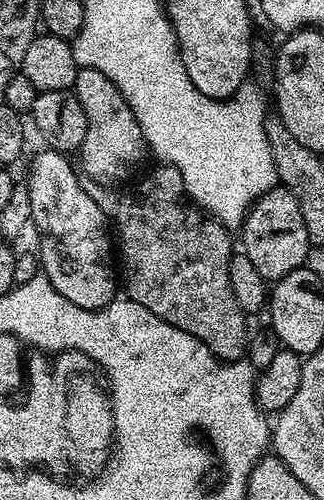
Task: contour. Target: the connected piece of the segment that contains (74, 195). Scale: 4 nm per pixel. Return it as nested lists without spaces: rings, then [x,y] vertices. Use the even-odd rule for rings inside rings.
[[[54,152],[53,169],[47,162],[37,165],[37,181],[45,185],[53,173],[53,189],[30,188],[30,211],[32,224],[45,232],[41,241],[39,261],[44,276],[48,277],[55,291],[63,299],[71,299],[84,309],[101,309],[115,300],[119,293],[119,281],[115,276],[115,261],[109,258],[111,229],[105,226],[107,215],[95,207],[95,199],[87,195],[81,186],[81,177],[68,156]]]

